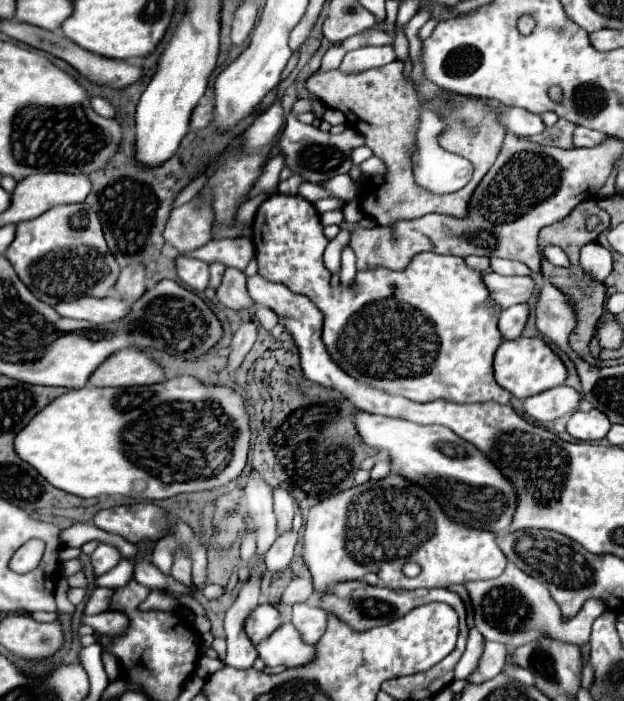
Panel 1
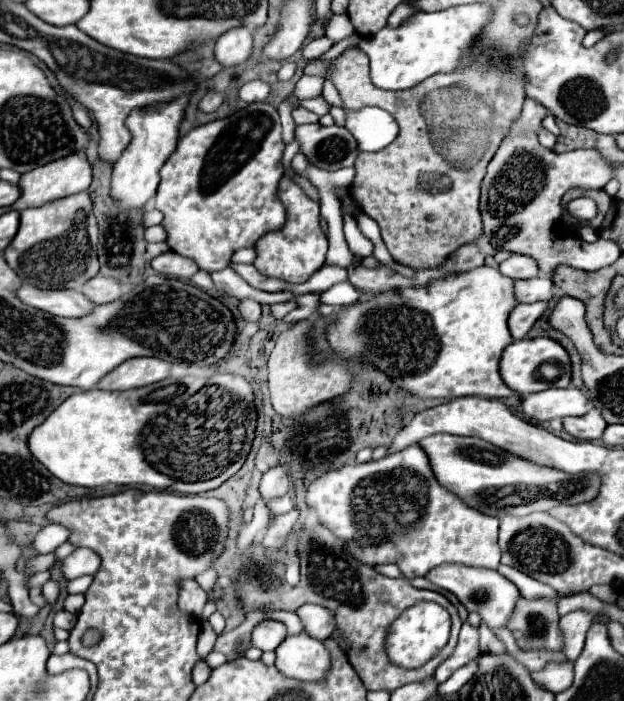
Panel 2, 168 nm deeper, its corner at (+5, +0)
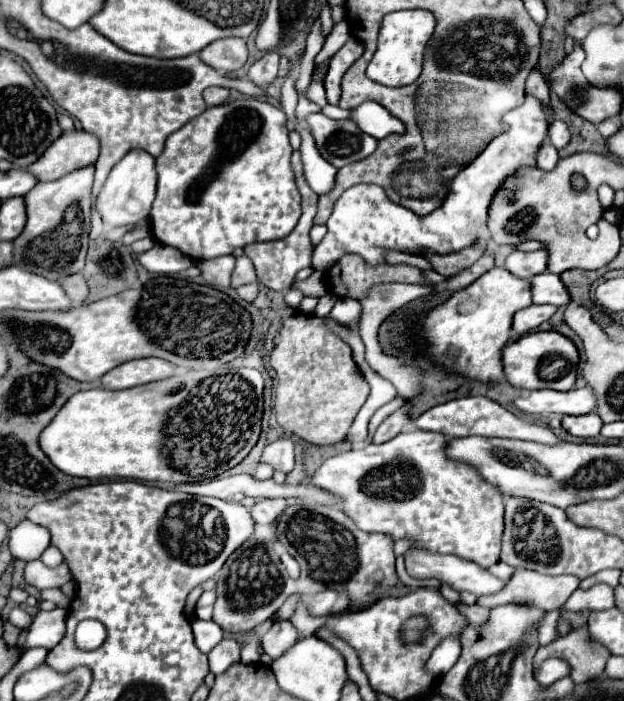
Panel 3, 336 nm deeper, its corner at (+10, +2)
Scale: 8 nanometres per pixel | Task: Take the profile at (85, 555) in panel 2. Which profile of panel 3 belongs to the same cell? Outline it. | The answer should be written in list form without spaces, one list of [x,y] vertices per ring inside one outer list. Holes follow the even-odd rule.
[[[34,560],[34,562],[28,562],[28,566],[24,570],[24,578],[26,578],[28,584],[32,584],[38,590],[60,588],[62,584],[72,580],[72,572],[70,572],[66,560],[60,566],[54,566],[54,568],[48,568],[40,560]]]

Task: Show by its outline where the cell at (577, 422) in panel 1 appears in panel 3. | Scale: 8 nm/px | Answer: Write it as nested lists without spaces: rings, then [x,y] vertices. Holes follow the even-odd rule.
[[[596,412],[582,414],[582,416],[564,416],[562,418],[562,428],[578,438],[592,438],[600,432],[602,420]]]

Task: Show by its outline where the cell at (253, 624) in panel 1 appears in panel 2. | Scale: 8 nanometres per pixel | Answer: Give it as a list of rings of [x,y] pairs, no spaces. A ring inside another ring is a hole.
[[[265,620],[253,630],[253,646],[265,650],[277,650],[277,646],[287,638],[287,626],[283,622]]]

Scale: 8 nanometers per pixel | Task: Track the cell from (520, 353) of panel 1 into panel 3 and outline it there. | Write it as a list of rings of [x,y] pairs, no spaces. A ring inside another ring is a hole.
[[[528,332],[504,346],[502,364],[504,364],[506,380],[516,388],[526,388],[526,390],[552,388],[562,392],[562,390],[570,390],[576,382],[578,350],[566,336],[558,332]],[[544,356],[546,356],[546,372],[542,370]]]

